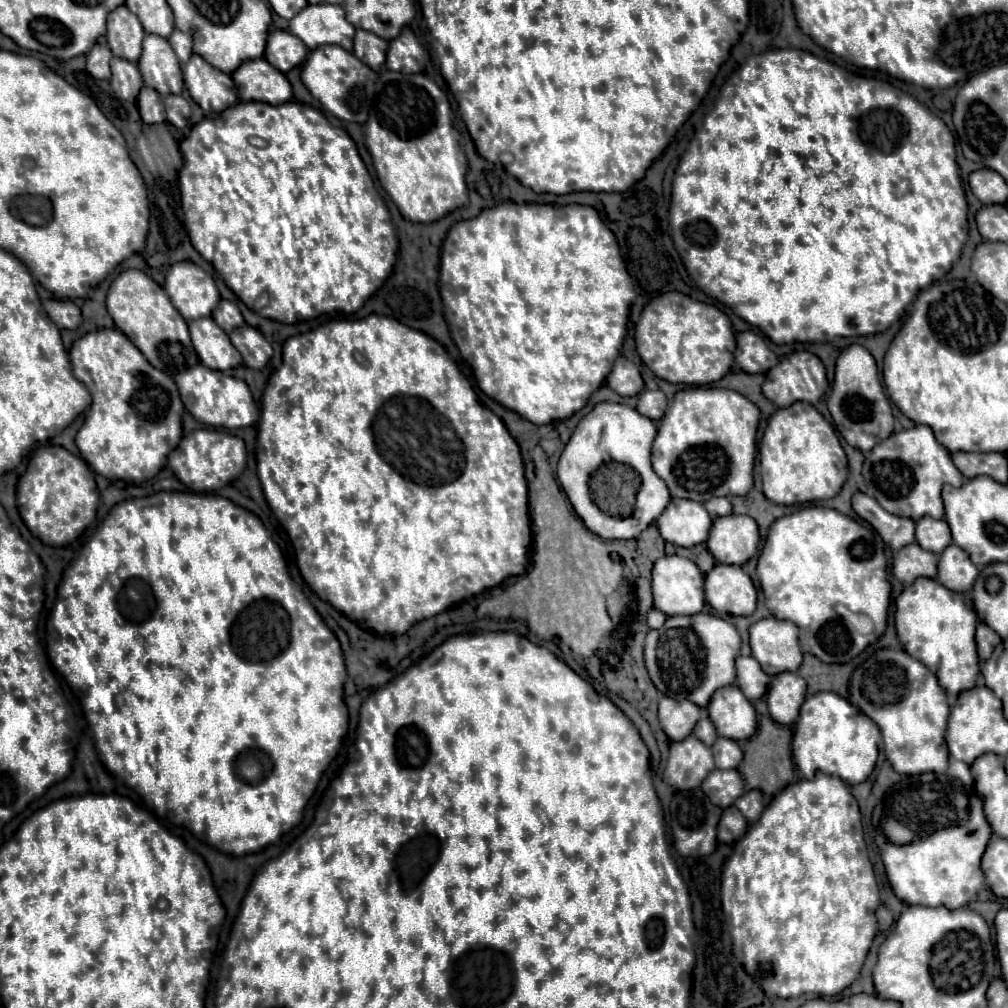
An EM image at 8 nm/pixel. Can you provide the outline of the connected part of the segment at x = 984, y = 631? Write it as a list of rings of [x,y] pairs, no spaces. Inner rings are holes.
[[[978,623],[978,627],[976,627],[976,643],[978,643],[980,661],[986,661],[992,655],[994,647],[1000,643],[1000,637],[998,637],[996,631],[988,629],[988,625]]]

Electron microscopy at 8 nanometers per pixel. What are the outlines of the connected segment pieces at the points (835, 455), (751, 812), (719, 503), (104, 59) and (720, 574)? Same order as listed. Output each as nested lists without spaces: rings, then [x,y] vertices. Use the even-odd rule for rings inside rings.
[[[808,403],[778,409],[760,441],[762,491],[776,505],[794,505],[830,499],[840,493],[848,477],[846,453],[834,427]]]
[[[748,791],[744,793],[744,797],[740,797],[740,801],[736,801],[734,805],[736,809],[740,809],[740,813],[748,819],[748,823],[756,823],[764,811],[764,803],[762,803],[762,793],[760,791]]]
[[[714,497],[712,501],[706,501],[704,507],[708,509],[710,517],[724,517],[732,513],[732,503],[726,497]]]
[[[94,45],[86,55],[86,69],[94,79],[110,79],[110,59],[112,51],[104,45]]]
[[[716,565],[706,573],[706,601],[718,613],[748,617],[756,609],[756,587],[748,573],[736,565]]]

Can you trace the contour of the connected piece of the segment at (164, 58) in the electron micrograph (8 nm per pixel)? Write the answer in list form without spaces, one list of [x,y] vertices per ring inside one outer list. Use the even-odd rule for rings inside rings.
[[[146,35],[142,43],[142,57],[138,61],[144,83],[156,89],[160,95],[182,93],[182,69],[180,61],[164,37]]]

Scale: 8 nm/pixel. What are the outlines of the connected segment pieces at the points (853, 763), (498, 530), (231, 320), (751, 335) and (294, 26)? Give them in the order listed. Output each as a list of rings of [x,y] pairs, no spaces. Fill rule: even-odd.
[[[822,691],[808,695],[800,709],[800,719],[796,723],[792,741],[792,755],[806,779],[814,779],[814,773],[818,771],[836,775],[848,785],[858,785],[864,783],[876,767],[878,741],[880,729],[870,717],[866,717],[848,699],[830,691]]]
[[[370,315],[360,321],[330,321],[316,331],[294,335],[284,343],[282,359],[282,367],[270,377],[262,397],[256,447],[258,477],[270,509],[278,521],[282,521],[284,529],[288,529],[304,581],[322,601],[328,601],[348,619],[362,623],[362,629],[370,629],[378,637],[394,637],[404,635],[418,621],[430,619],[526,571],[532,532],[528,487],[518,443],[512,439],[502,419],[479,400],[471,382],[458,371],[456,363],[448,359],[438,341],[390,317]]]
[[[220,301],[220,305],[218,305],[216,311],[212,313],[212,319],[214,319],[226,333],[230,333],[230,331],[236,329],[236,327],[244,327],[244,325],[246,325],[240,309],[238,309],[234,303],[230,303],[230,301]]]
[[[742,331],[736,337],[736,363],[746,373],[766,373],[778,363],[778,357],[770,351],[764,337],[754,331]]]
[[[308,5],[290,19],[290,33],[300,37],[310,51],[328,43],[352,51],[356,29],[346,21],[342,5]]]

